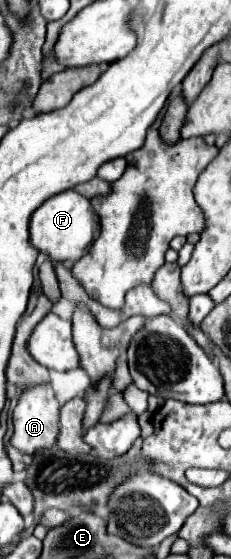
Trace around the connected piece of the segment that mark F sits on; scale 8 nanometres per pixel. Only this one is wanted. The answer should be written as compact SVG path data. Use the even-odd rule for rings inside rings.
M70 188L66 192L60 192L52 198L48 198L30 220L30 240L36 244L40 252L46 252L52 262L66 262L66 260L78 260L84 254L88 254L96 232L100 233L100 224L97 215L92 210L92 204L86 196L82 196L76 188Z

